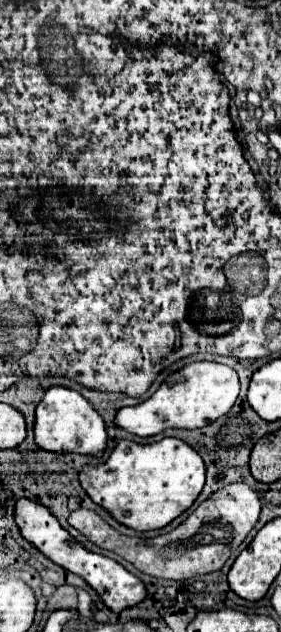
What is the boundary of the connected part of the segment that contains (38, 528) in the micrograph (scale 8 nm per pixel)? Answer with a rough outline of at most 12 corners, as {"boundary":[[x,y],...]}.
{"boundary":[[16,503],[22,537],[80,575],[114,613],[146,597],[118,561],[88,551],[42,503]]}

